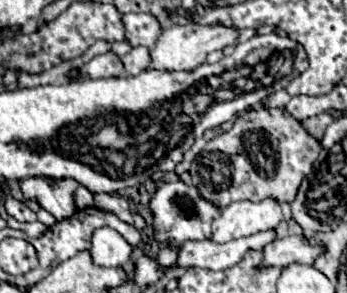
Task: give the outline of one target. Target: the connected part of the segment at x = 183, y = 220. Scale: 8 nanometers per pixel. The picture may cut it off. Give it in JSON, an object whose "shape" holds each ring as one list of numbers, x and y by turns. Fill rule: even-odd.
{"shape":[[183,180,163,182,149,200,149,212,153,216,153,236,157,242,181,246,187,240,211,238,211,222,219,218,221,210,199,194,199,188]]}

